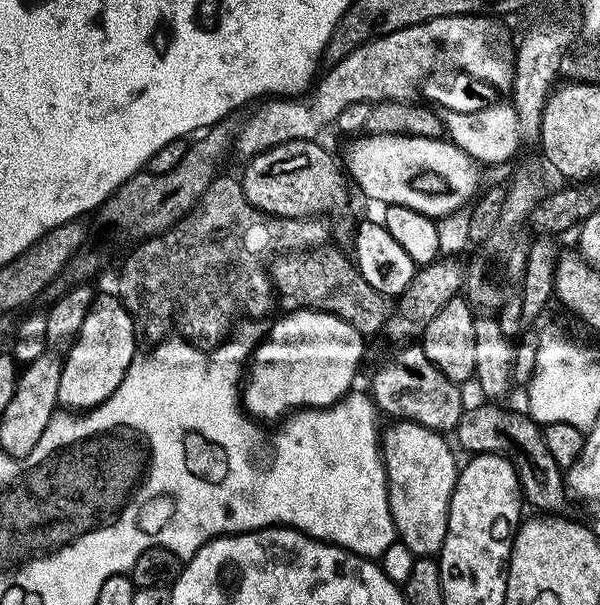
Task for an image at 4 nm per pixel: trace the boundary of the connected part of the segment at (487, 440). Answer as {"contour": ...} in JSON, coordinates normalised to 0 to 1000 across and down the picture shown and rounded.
{"contour":[[[805,666],[792,676],[778,674],[763,696],[760,721],[763,721],[765,744],[778,742],[778,750],[792,752],[797,749],[833,749],[850,757],[857,764],[858,775],[863,777],[863,797],[870,800],[868,817],[878,836],[892,835],[892,843],[910,845],[917,828],[930,821],[930,813],[940,808],[940,782],[928,765],[922,762],[915,750],[913,739],[908,736],[905,711],[882,688],[868,689],[863,683],[848,683],[843,676],[835,676],[837,669],[830,666]]]}

